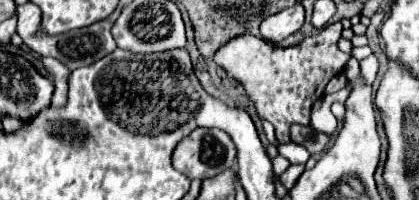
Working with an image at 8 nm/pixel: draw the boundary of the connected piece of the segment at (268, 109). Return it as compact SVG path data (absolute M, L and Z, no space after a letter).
M330 23L318 35L306 37L298 45L290 47L278 47L262 37L244 33L224 43L212 59L220 67L224 67L238 83L244 85L246 95L256 105L258 117L274 125L276 139L280 143L288 143L290 125L292 123L310 125L312 103L324 95L328 81L344 69L350 57L338 49L340 33L342 33L342 23Z

